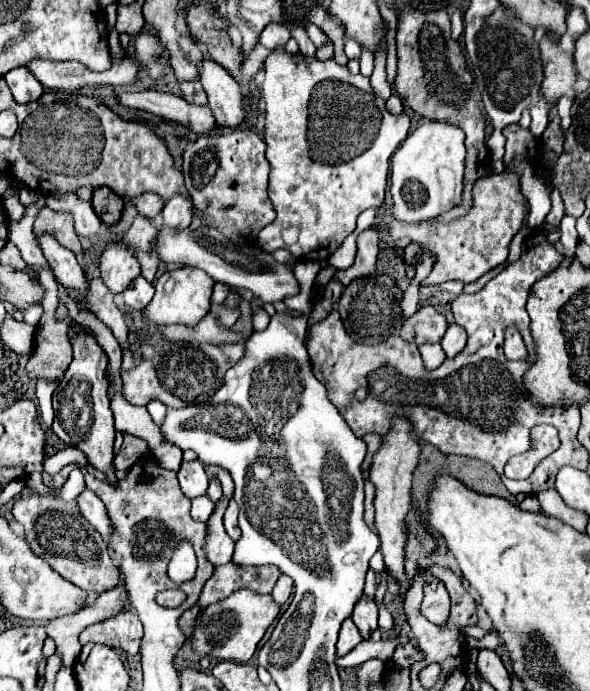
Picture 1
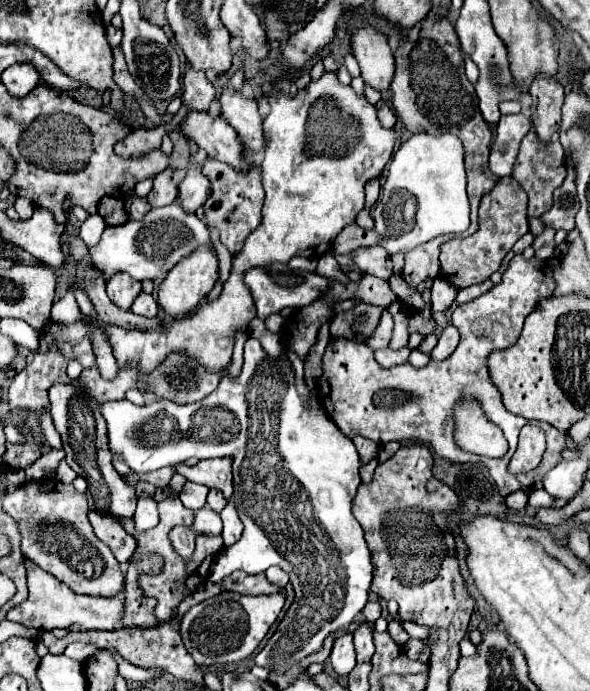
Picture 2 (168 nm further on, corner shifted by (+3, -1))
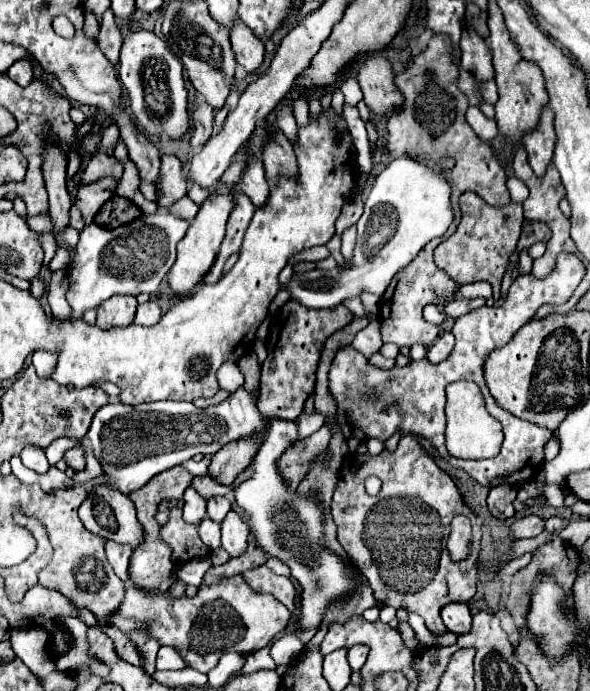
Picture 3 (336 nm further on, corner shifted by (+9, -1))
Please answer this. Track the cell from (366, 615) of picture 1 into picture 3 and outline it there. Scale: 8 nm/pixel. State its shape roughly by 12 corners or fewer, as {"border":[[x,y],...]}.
{"border":[[366,645],[348,649],[348,663],[352,671],[360,671],[368,655]]}

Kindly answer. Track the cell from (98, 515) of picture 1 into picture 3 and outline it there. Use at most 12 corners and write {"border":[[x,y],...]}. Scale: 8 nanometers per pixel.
{"border":[[106,541],[106,557],[114,573],[128,583],[132,549]]}

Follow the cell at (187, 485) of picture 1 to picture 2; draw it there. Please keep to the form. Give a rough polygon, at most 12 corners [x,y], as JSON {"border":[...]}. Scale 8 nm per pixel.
{"border":[[186,481],[178,493],[192,511],[206,505],[208,487]]}

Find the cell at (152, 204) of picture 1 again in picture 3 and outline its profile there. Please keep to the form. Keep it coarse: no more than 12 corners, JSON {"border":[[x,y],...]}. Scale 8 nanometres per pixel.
{"border":[[162,155],[158,205],[168,207],[188,193],[182,163]]}

